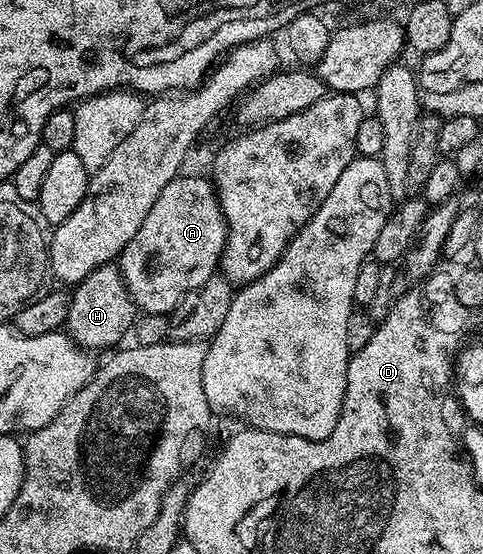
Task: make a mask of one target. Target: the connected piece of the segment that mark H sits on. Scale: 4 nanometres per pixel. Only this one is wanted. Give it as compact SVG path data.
M111 264L98 266L92 272L88 272L88 276L84 276L84 280L73 287L64 330L70 335L70 339L84 350L109 351L121 343L118 341L125 334L127 337L133 331L135 321L136 307L124 284L122 272L117 265Z

